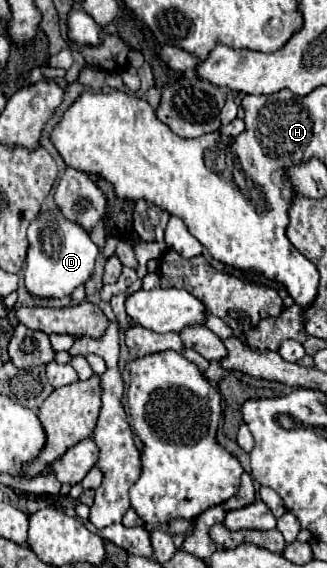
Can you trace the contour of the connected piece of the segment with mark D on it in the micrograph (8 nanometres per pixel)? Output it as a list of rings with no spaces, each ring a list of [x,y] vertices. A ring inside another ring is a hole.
[[[59,209],[41,211],[27,229],[29,249],[25,261],[25,285],[29,293],[37,297],[65,297],[71,291],[85,283],[95,265],[99,253],[97,245],[89,239],[89,233],[75,221],[67,221]]]

